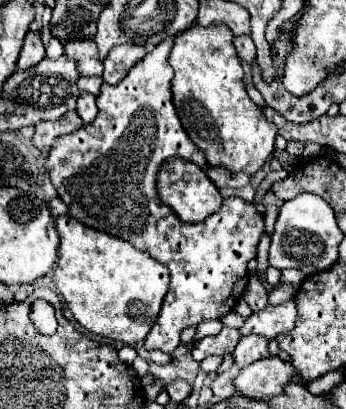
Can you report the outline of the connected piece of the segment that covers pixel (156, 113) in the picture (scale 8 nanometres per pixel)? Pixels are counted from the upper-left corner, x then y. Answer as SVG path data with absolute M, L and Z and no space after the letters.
M169 35L153 51L149 51L141 59L141 63L137 63L137 67L133 67L133 71L125 75L121 83L117 85L103 83L97 95L99 113L95 121L59 139L55 147L49 151L45 163L45 169L49 171L59 197L67 203L71 217L75 217L83 225L89 225L93 229L129 241L135 249L149 253L153 259L169 267L171 287L165 295L153 331L149 331L149 337L145 337L147 351L159 349L169 355L179 347L179 335L185 327L197 327L205 319L221 319L239 303L243 289L247 285L247 263L255 259L259 239L265 231L263 217L257 213L257 209L249 201L243 201L239 197L223 200L218 212L197 225L189 225L181 221L157 197L155 173L165 159L183 157L187 161L197 163L199 167L205 165L205 155L189 139L173 107L173 93L171 93L173 69L169 67L167 61L169 51L173 47L173 39L175 35Z

